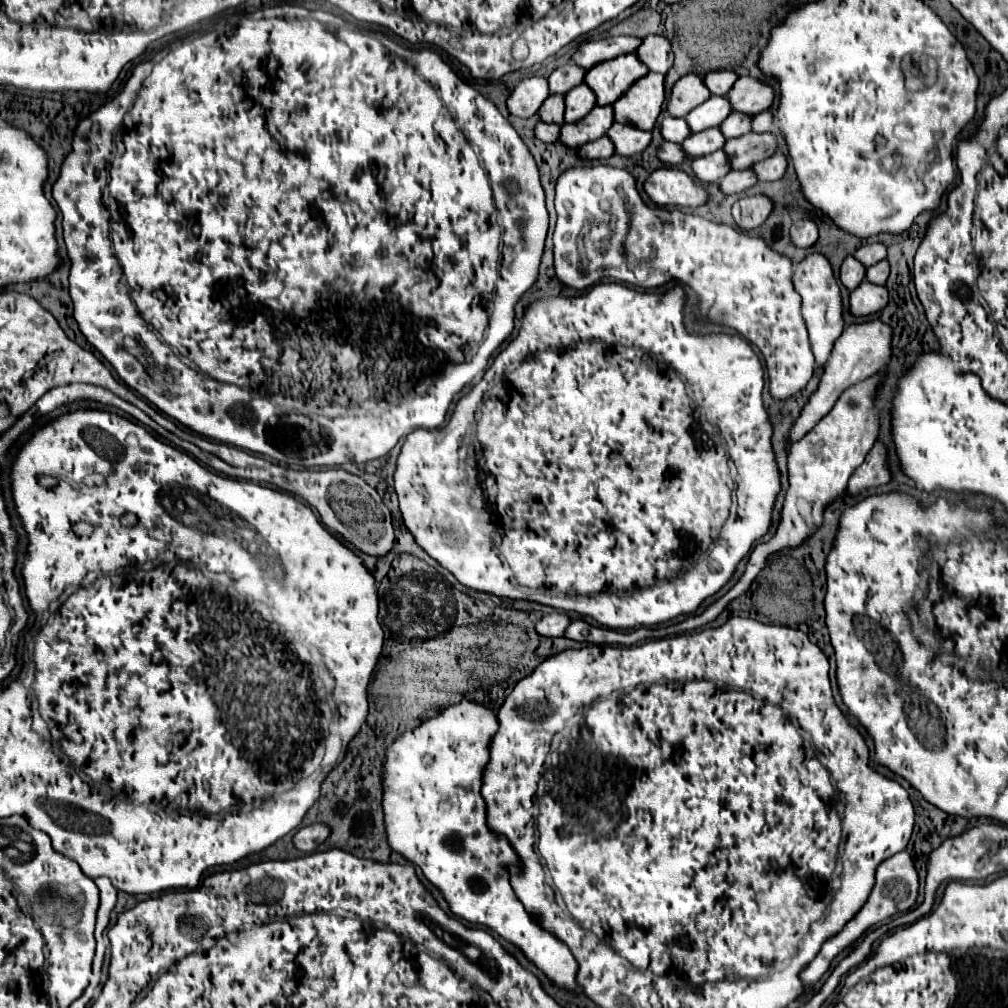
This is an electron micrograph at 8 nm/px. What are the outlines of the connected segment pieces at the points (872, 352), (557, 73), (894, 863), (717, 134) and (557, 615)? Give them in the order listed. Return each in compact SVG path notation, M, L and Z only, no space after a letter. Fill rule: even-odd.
M870 320L870 322L864 322L864 324L848 326L842 332L842 336L836 340L836 344L832 348L832 354L830 354L830 360L824 366L824 374L820 378L820 386L812 394L810 402L804 406L800 418L796 420L796 424L794 424L792 432L790 432L790 440L798 442L804 436L804 432L808 432L816 424L816 420L826 416L826 412L834 406L834 402L840 398L840 394L846 388L854 386L856 382L866 380L866 378L874 376L878 370L882 370L884 364L888 362L890 352L892 352L892 344L890 342L892 342L892 328L888 328L880 320Z
M572 62L566 64L566 66L556 68L548 76L550 94L566 94L568 90L572 90L574 86L578 86L578 84L584 82L584 74L586 74L586 70L582 70L580 66L572 64Z
M898 852L894 856L890 856L888 860L884 860L878 870L876 870L876 884L866 900L866 904L860 908L860 912L856 912L856 916L852 920L848 920L848 924L832 938L826 940L826 944L822 944L820 952L816 954L816 958L800 972L800 980L804 984L814 984L822 978L822 974L828 970L828 964L846 948L850 946L852 942L856 942L862 932L866 932L870 926L882 922L882 920L888 920L892 918L894 914L902 914L906 910L910 910L914 904L916 904L916 896L918 896L918 872L912 864L912 858L908 852Z
M708 128L698 134L690 134L688 140L684 140L680 146L684 148L684 156L688 156L688 160L692 160L692 158L700 158L704 154L720 150L724 146L724 142L726 142L726 138L722 136L722 132L718 128Z
M552 612L536 624L536 632L544 638L556 638L564 634L568 624L570 624L570 618L564 612Z

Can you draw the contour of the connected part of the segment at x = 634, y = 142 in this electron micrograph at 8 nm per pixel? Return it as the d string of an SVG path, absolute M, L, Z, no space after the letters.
M614 122L612 128L608 128L606 136L612 140L614 154L618 154L618 156L634 156L634 154L642 152L652 140L650 132L642 132L638 128L618 124L618 122Z

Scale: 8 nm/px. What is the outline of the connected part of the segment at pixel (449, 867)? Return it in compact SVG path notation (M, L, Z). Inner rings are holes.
M464 700L464 702L460 702L460 704L452 704L452 706L444 708L444 710L440 710L438 716L434 716L434 718L430 718L430 720L424 720L424 722L422 722L420 726L416 726L414 730L406 730L404 734L396 736L394 742L388 744L388 748L386 748L384 762L382 762L382 774L380 774L380 778L382 778L382 808L384 808L386 840L388 840L388 846L390 846L394 852L398 852L400 856L404 856L408 862L420 866L420 870L422 870L422 874L426 876L426 880L428 880L430 884L434 884L434 886L442 892L442 896L444 896L444 900L448 902L448 908L450 908L452 914L456 914L458 918L462 918L462 920L466 920L466 922L482 924L482 926L494 930L494 932L496 932L498 936L502 936L504 940L508 940L510 944L514 944L516 948L520 948L520 952L522 952L540 972L544 972L546 978L548 978L556 988L564 988L564 990L568 990L570 994L582 994L582 988L580 988L578 982L576 982L578 962L572 958L568 946L566 946L562 940L558 940L552 932L544 930L544 928L538 924L536 916L532 916L530 912L524 910L522 902L516 898L516 894L514 894L514 890L512 890L512 886L510 886L510 880L508 880L508 878L510 878L510 872L508 872L508 868L510 868L510 866L522 868L520 856L516 856L516 850L508 844L508 840L504 840L504 836L492 836L492 830L490 830L488 824L486 824L486 804L484 804L484 798L480 796L480 788L482 788L482 772L484 772L484 768L486 768L486 764L488 764L488 746L490 746L490 740L492 740L492 736L494 736L496 732L498 732L498 716L496 716L496 710L492 710L492 708L484 706L484 704L472 704L472 702Z

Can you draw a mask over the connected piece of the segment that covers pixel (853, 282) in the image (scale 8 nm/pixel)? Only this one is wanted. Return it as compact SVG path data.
M848 256L840 266L840 282L846 290L854 290L864 280L864 274L866 274L866 268L852 256Z

